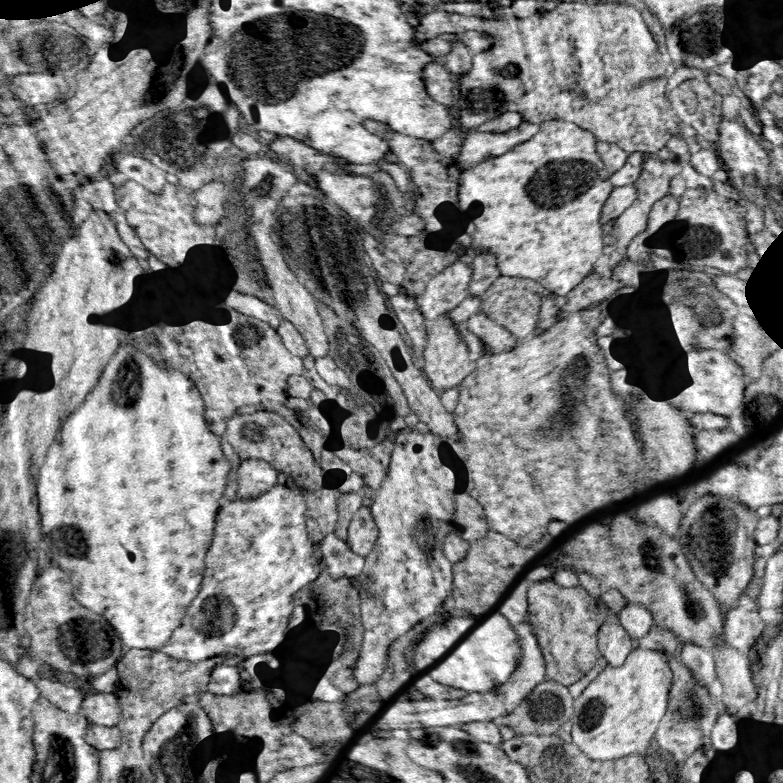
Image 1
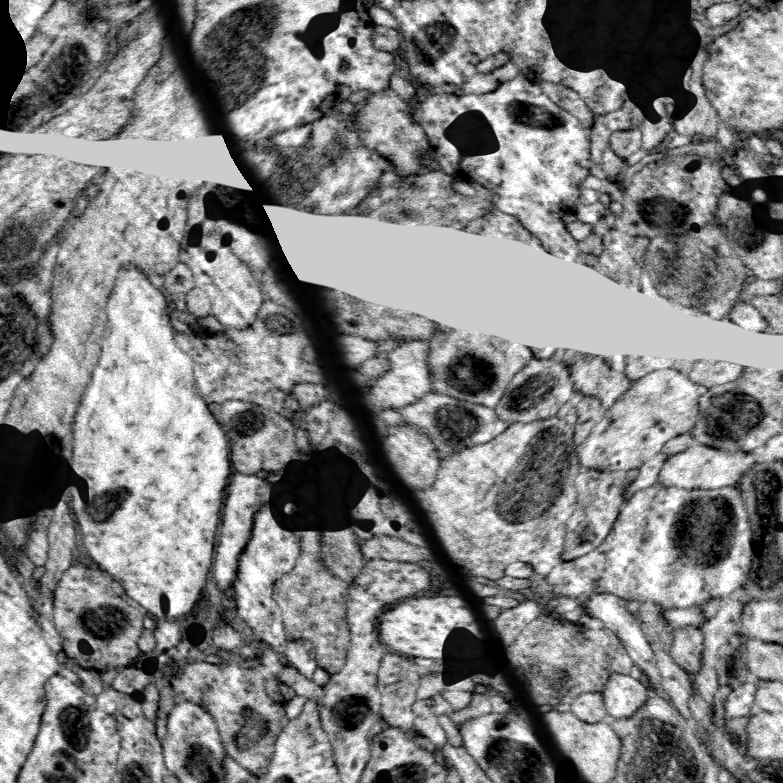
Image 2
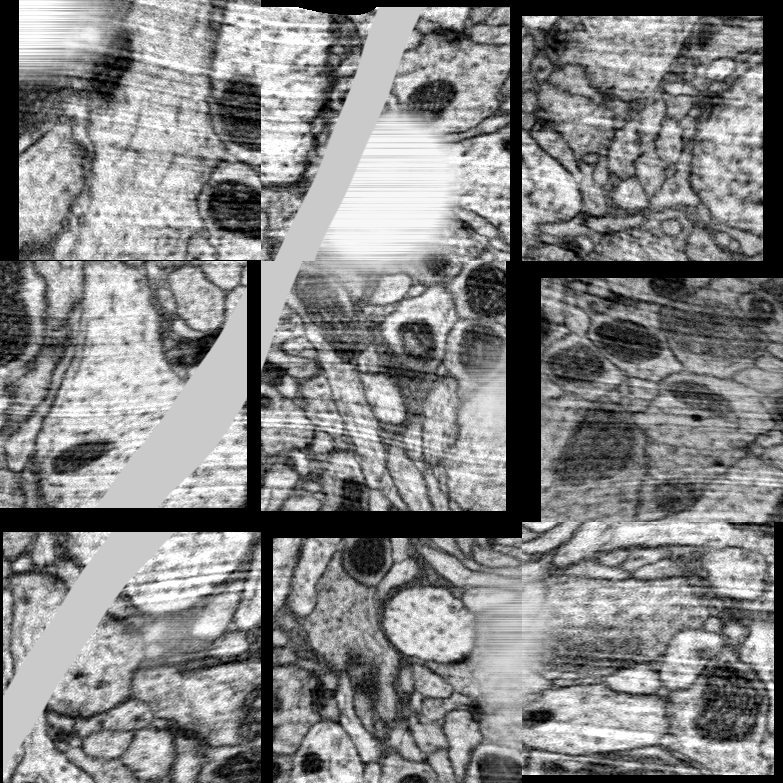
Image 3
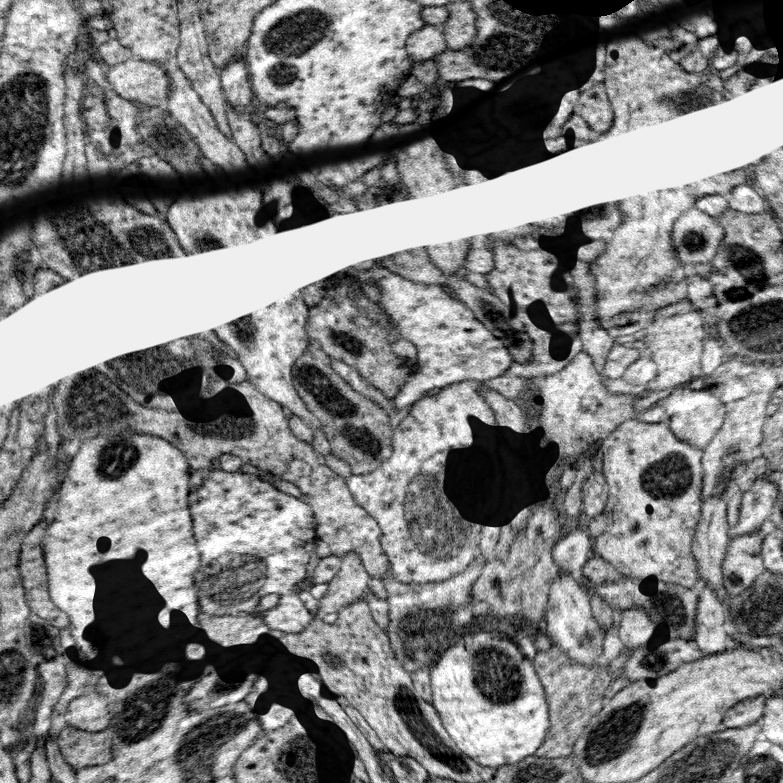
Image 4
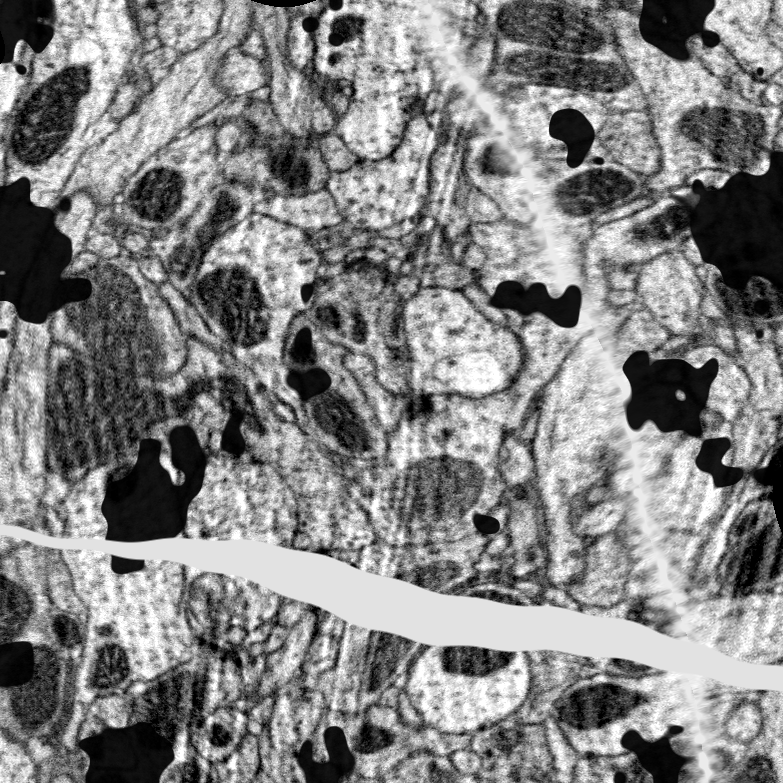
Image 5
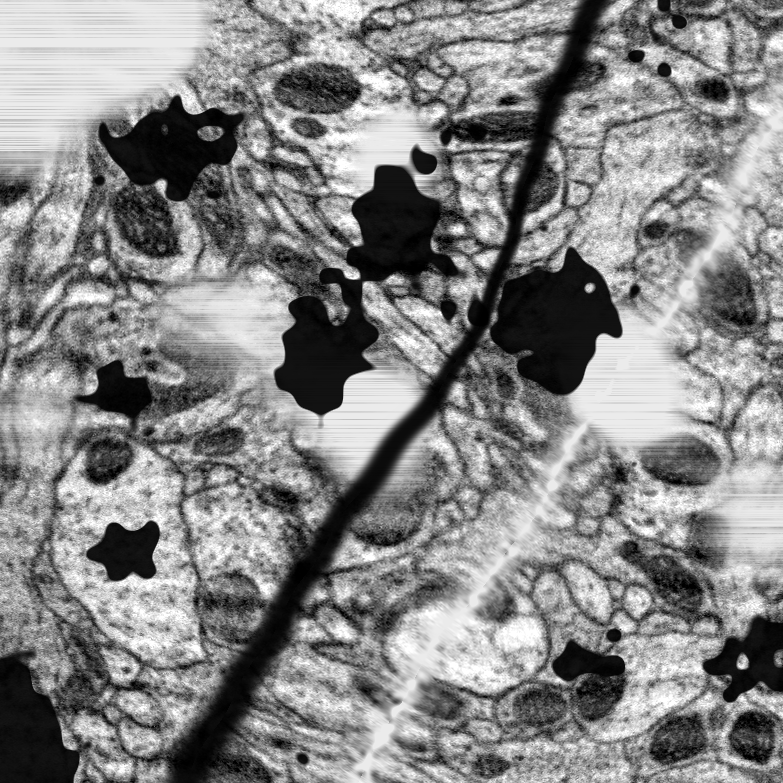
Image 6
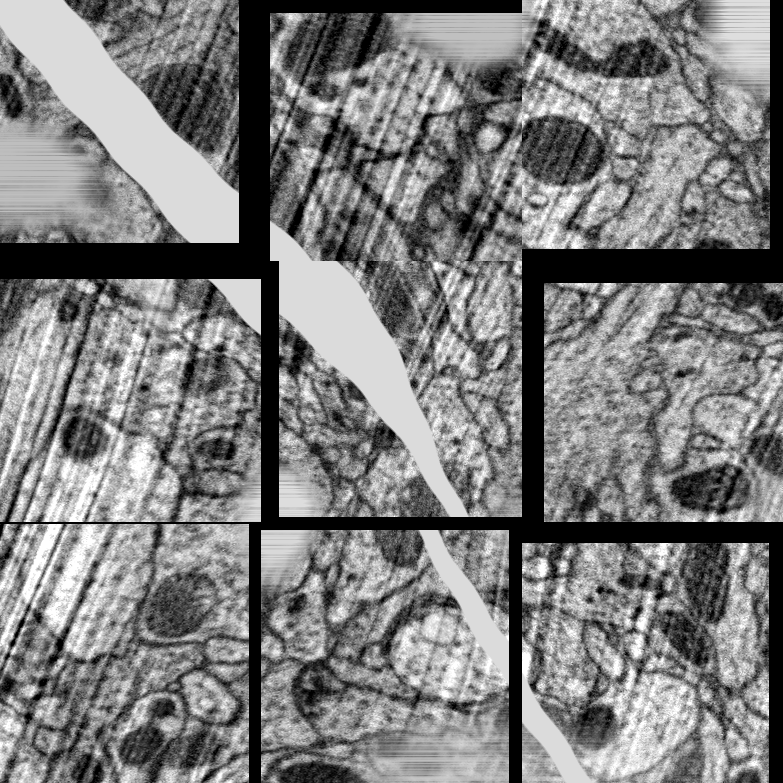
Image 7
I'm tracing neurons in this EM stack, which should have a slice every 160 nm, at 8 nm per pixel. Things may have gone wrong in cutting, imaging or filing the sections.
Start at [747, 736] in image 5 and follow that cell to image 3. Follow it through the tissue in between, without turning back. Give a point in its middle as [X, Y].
[739, 575]

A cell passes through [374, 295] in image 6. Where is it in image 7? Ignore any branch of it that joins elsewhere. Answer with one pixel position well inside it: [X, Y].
[450, 351]

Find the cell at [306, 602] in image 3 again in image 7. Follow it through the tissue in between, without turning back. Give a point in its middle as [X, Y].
[210, 589]

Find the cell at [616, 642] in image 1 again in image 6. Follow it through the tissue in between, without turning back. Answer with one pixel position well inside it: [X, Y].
[591, 592]

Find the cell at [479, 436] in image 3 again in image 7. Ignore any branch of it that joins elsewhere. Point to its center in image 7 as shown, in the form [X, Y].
[572, 427]

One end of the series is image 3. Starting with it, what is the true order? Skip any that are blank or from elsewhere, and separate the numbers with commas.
3, 2, 1, 7, 6, 4, 5

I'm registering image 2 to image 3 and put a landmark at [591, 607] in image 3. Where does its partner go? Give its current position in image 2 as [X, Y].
[551, 648]

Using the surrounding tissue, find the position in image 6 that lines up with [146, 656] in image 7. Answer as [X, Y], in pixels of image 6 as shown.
[215, 663]

